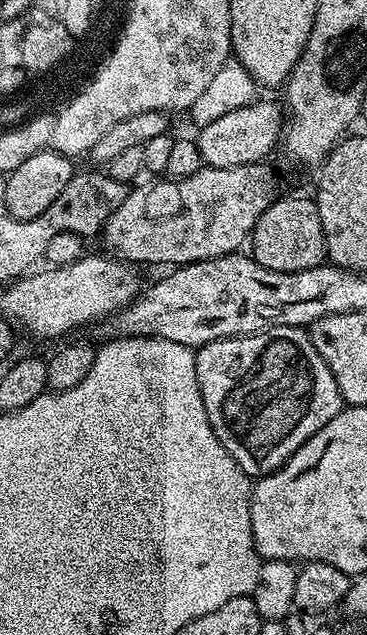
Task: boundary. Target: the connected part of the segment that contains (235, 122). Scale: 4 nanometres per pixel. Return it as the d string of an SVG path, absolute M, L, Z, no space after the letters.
M255 101L244 109L234 109L227 116L212 121L212 125L204 125L196 135L203 164L216 169L236 169L240 165L263 162L277 143L279 146L284 135L284 111L279 104L278 107L274 103Z

